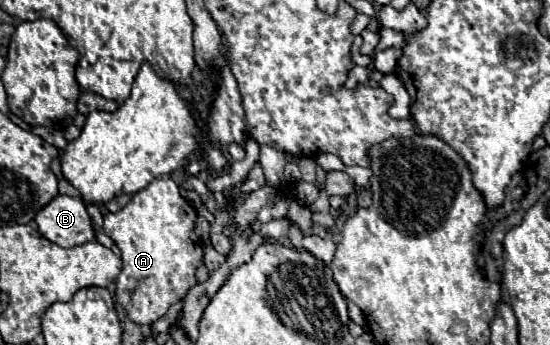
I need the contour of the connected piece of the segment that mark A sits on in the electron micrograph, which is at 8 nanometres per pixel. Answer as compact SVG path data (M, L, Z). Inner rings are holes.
M169 177L153 179L143 191L135 193L121 211L105 217L103 231L121 249L123 269L115 281L117 283L115 295L117 301L125 307L129 321L137 325L153 325L169 311L171 305L175 305L197 283L195 273L197 267L203 263L203 247L199 237L193 231L195 219L197 219L197 211L181 197L177 183L171 181Z

